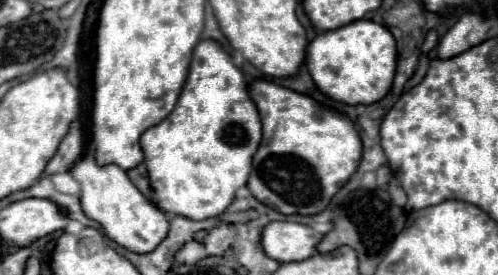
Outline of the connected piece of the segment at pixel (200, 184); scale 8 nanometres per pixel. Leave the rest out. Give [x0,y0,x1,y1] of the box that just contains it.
[141,40,261,220]

